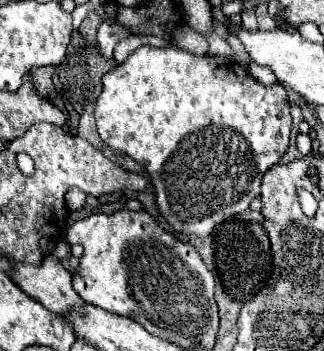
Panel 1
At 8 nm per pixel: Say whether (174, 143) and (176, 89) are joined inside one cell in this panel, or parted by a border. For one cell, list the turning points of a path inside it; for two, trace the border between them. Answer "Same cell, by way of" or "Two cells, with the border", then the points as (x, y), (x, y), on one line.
Same cell, by way of (185, 102)

